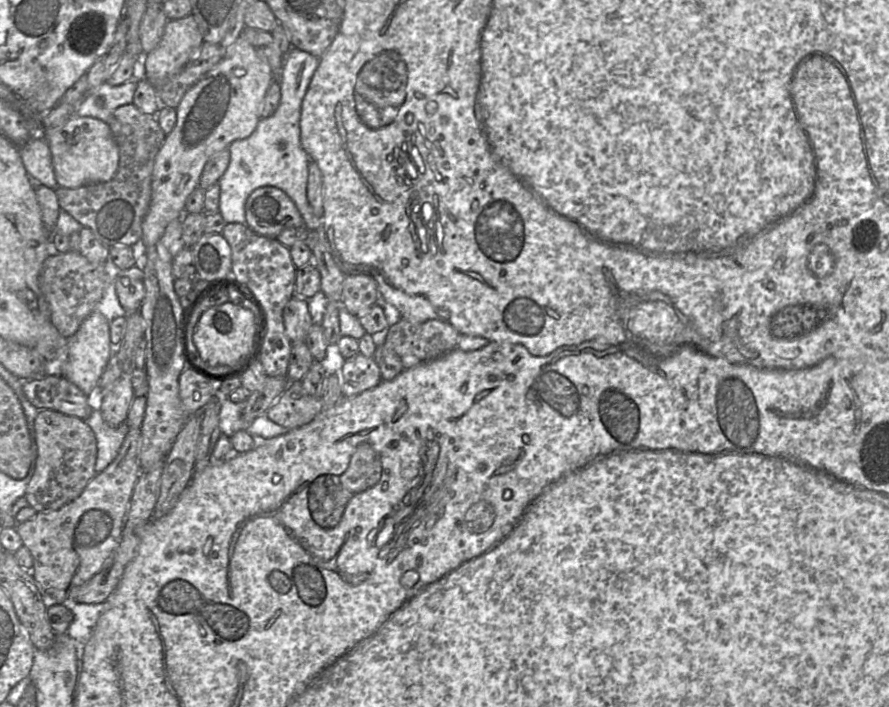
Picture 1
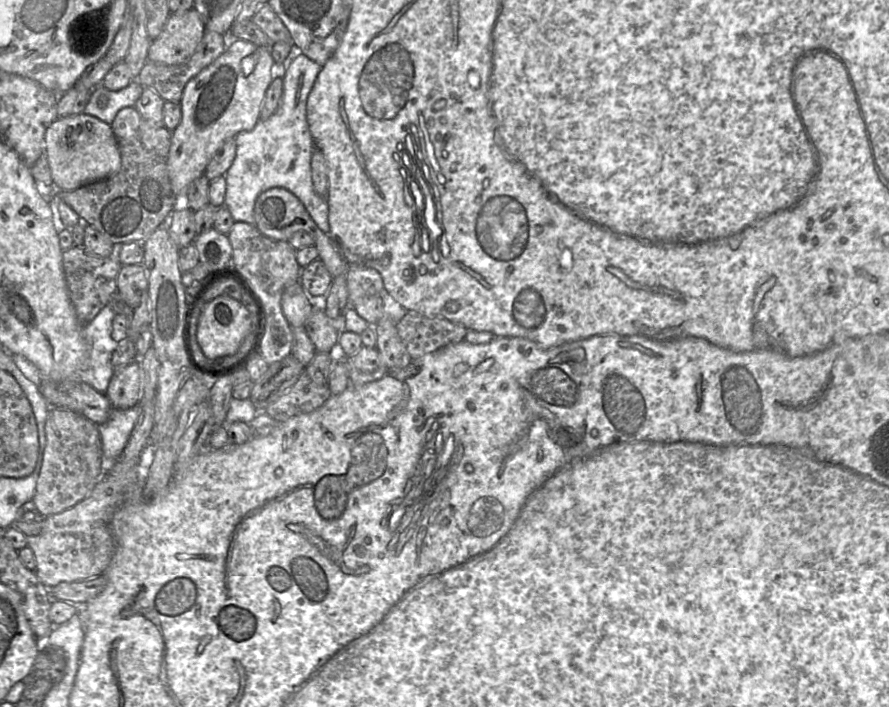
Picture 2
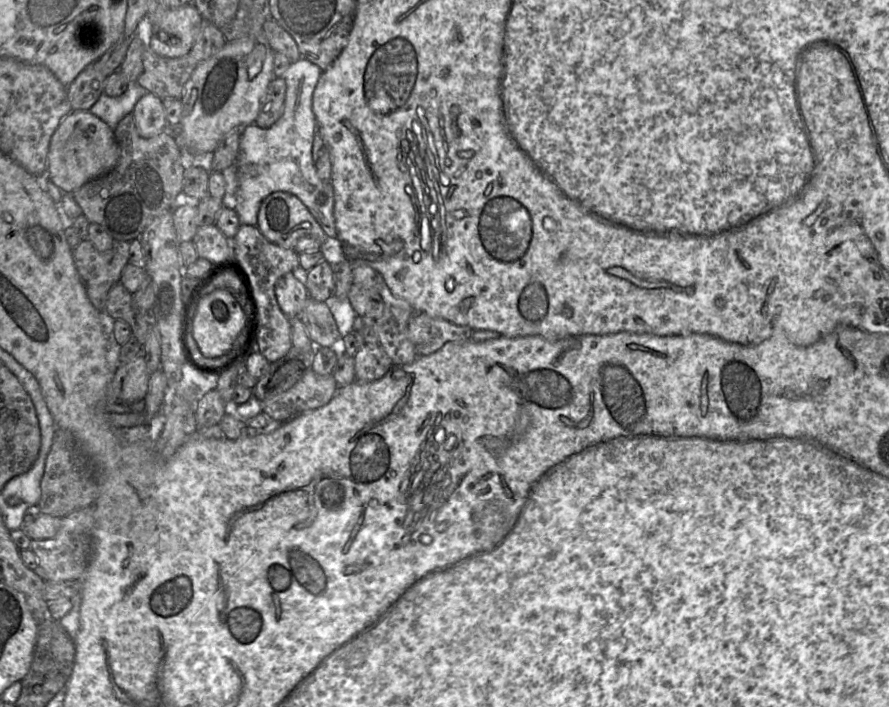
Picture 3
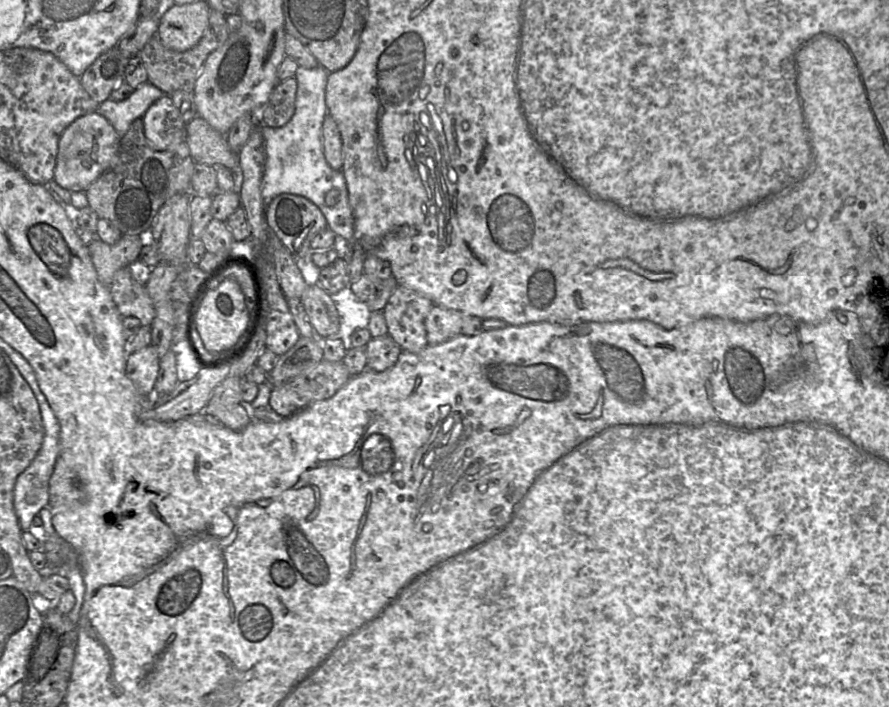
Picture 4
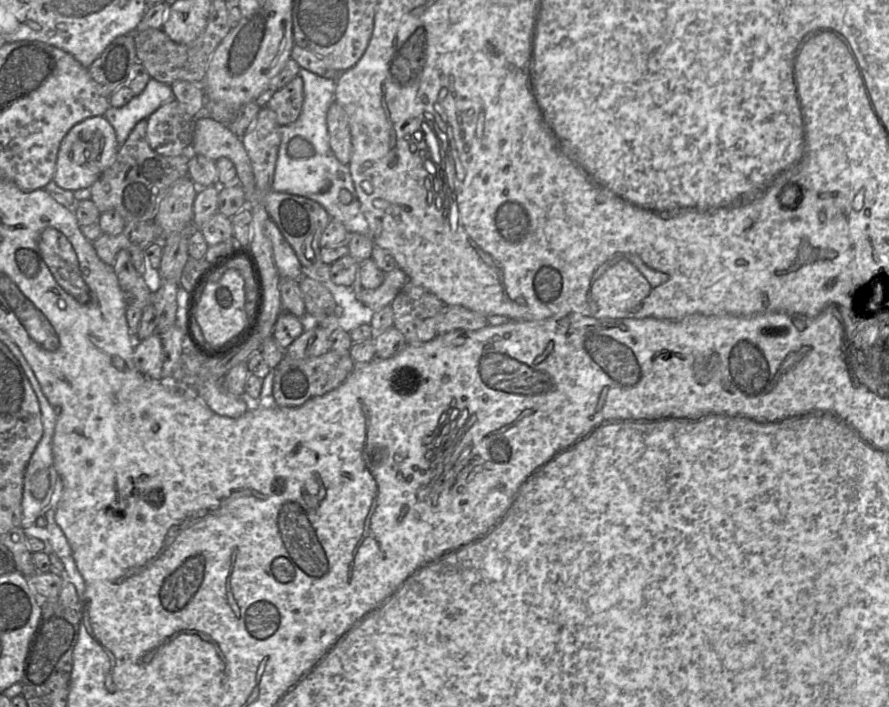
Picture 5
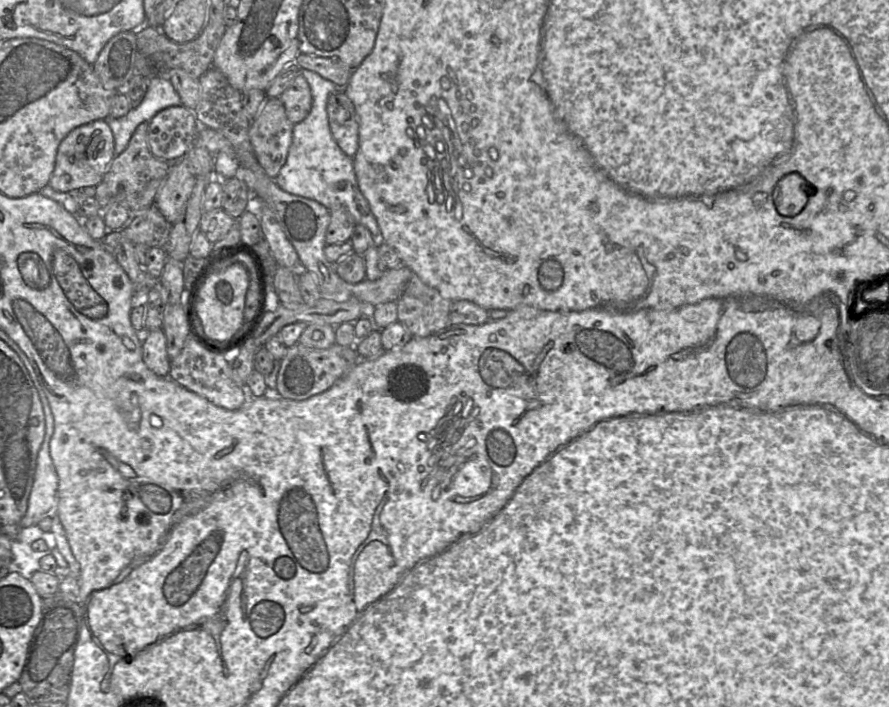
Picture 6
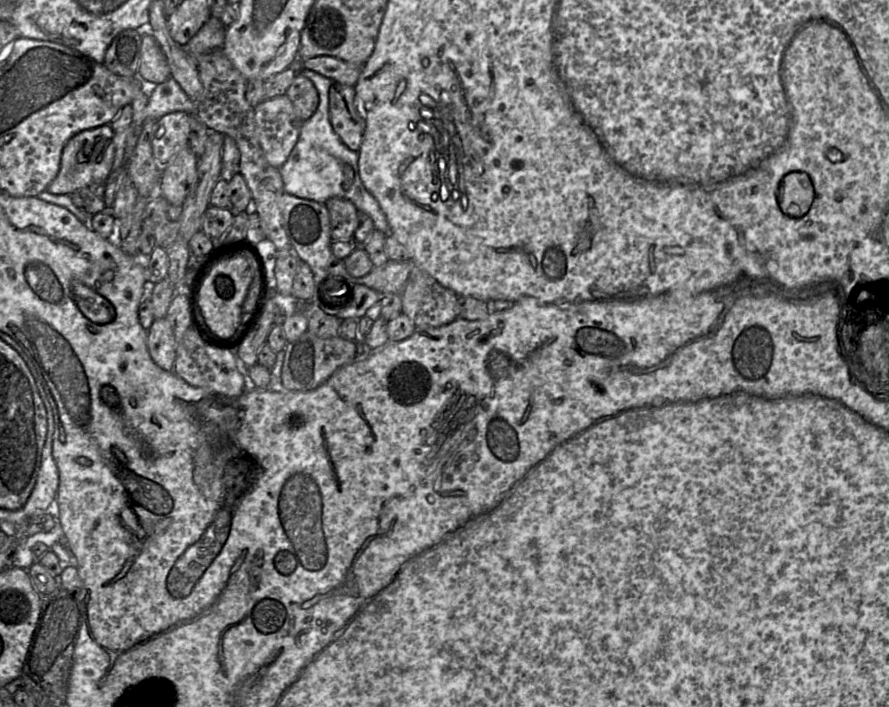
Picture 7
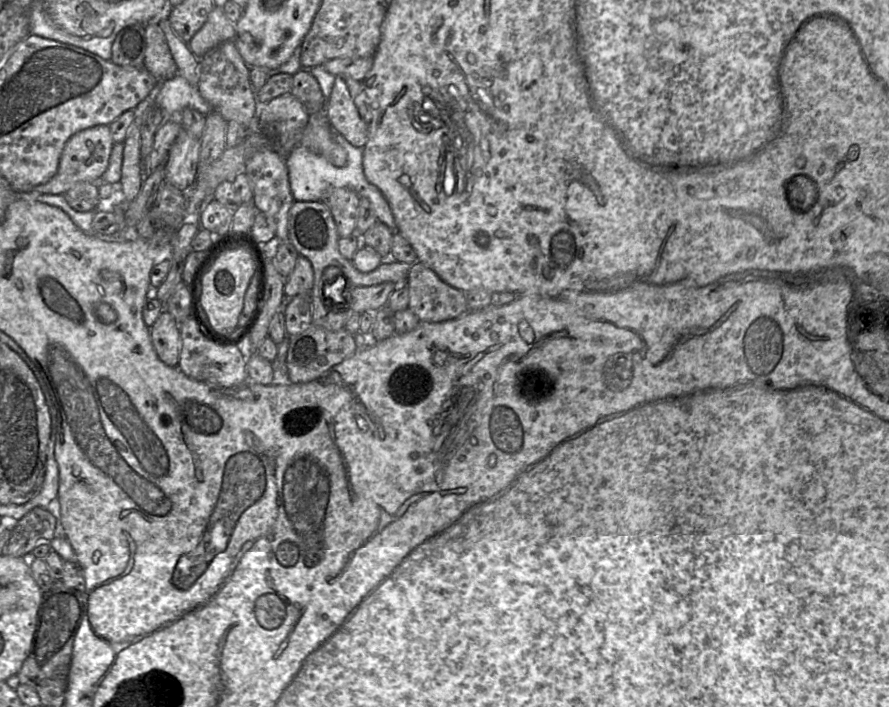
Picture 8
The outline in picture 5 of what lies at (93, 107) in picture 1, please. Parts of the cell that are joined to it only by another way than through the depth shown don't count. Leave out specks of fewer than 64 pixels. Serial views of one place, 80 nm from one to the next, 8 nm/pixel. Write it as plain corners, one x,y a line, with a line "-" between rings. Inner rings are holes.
150,78
141,94
123,107
109,107
103,117
113,127
121,146
139,121
146,120
159,107
172,101
175,101
175,95
171,86

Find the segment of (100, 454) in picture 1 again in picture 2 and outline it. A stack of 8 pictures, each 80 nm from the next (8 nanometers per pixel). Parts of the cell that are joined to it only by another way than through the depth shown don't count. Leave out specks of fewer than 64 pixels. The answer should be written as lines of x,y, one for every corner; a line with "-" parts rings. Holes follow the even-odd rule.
141,407
112,409
108,420
98,425
101,438
103,471
108,471
123,452
141,414

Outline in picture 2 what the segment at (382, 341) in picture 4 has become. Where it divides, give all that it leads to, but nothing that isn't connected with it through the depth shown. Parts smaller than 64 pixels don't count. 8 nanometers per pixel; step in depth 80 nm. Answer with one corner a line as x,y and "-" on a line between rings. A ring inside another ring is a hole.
362,346
356,354
346,357
346,360
351,387
379,380
389,371
376,348

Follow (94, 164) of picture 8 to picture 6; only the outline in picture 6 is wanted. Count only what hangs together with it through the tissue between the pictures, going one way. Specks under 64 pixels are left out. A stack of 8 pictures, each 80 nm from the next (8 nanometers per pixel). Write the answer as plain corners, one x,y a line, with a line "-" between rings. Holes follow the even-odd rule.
106,120
79,126
60,143
48,185
56,191
74,194
81,188
95,187
102,181
114,158
114,136

